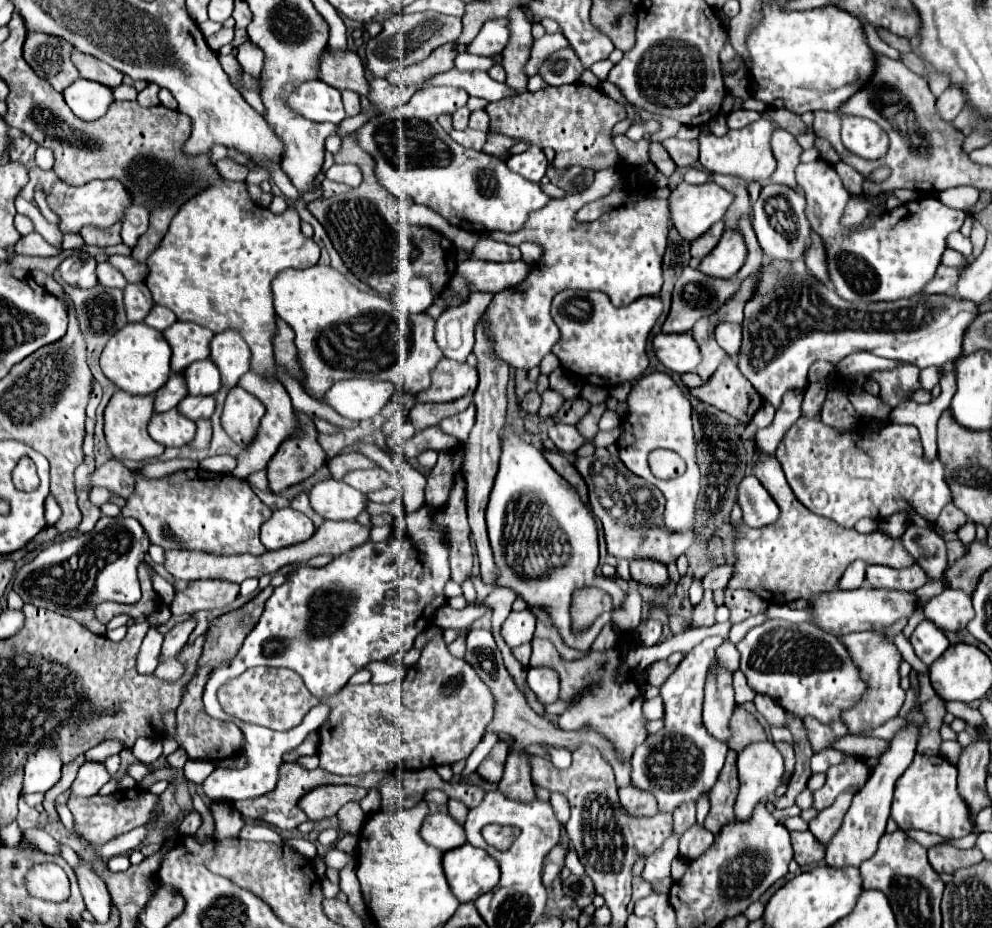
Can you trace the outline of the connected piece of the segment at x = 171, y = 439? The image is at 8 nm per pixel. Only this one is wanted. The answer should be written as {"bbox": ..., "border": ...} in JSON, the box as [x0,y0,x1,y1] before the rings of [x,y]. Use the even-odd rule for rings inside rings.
{"bbox":[149,409,197,447],"border":[[[179,409],[155,413],[149,421],[149,435],[165,447],[183,447],[195,437],[197,425],[187,419]]]}

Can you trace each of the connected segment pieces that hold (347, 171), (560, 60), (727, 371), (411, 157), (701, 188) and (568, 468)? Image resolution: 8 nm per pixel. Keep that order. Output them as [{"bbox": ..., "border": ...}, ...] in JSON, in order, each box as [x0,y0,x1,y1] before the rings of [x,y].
[{"bbox":[325,163,363,187],"border":[[[345,163],[345,165],[333,165],[333,167],[325,173],[325,177],[327,177],[329,181],[347,183],[347,185],[351,185],[351,187],[359,187],[359,185],[361,185],[361,179],[363,179],[359,167],[357,167],[357,165],[347,165],[347,163]]]},{"bbox":[539,47,583,85],"border":[[[565,47],[557,53],[553,53],[541,67],[539,75],[547,85],[567,85],[579,81],[579,75],[583,73],[583,65],[579,63],[579,57],[571,51],[571,47]]]},{"bbox":[691,357,763,425],"border":[[[727,357],[707,383],[691,389],[691,395],[707,405],[715,405],[717,409],[729,413],[743,425],[749,425],[753,415],[763,405],[763,399],[751,387],[749,379],[743,379],[735,357]]]},{"bbox":[357,87,551,231],"border":[[[433,87],[433,89],[421,89],[417,91],[411,101],[403,107],[397,107],[393,111],[383,111],[375,117],[371,117],[359,131],[357,139],[359,145],[373,155],[375,167],[377,167],[377,179],[379,183],[391,191],[391,193],[405,193],[409,195],[417,205],[427,205],[429,209],[437,211],[443,219],[447,219],[455,227],[463,227],[467,231],[519,231],[525,223],[525,215],[529,215],[535,209],[545,207],[551,197],[543,193],[539,183],[531,183],[523,179],[521,175],[513,173],[507,163],[499,157],[487,155],[483,151],[465,149],[459,143],[455,143],[445,129],[437,123],[437,115],[441,113],[453,113],[461,105],[465,105],[469,99],[467,91],[459,87]]]},{"bbox":[669,181,733,241],"border":[[[707,181],[703,185],[689,185],[689,183],[679,183],[677,189],[671,191],[669,195],[669,207],[671,207],[671,225],[679,231],[679,235],[687,241],[693,241],[697,237],[701,237],[713,223],[721,221],[723,215],[727,213],[729,205],[733,203],[733,195],[719,187],[713,181]]]},{"bbox":[543,451,587,503],"border":[[[543,451],[543,455],[545,455],[545,459],[549,461],[549,465],[551,465],[567,483],[571,483],[571,485],[577,489],[577,493],[579,493],[579,497],[583,499],[583,503],[587,503],[587,485],[585,485],[583,477],[579,475],[579,471],[565,459],[565,455],[561,455],[559,451]]]}]

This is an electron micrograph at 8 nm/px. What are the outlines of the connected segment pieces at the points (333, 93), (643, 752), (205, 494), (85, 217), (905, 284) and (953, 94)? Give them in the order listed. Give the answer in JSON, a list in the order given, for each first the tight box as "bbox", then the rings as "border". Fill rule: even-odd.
[{"bbox":[315,81,345,123],"border":[[[315,81],[315,121],[341,123],[345,117],[341,93],[323,81]]]},{"bbox":[631,637,729,813],"border":[[[707,637],[685,655],[675,673],[661,687],[661,697],[665,701],[663,731],[651,735],[647,743],[639,745],[633,751],[631,783],[643,787],[645,791],[651,791],[659,803],[659,811],[673,813],[681,803],[697,801],[701,793],[711,791],[719,777],[719,771],[723,769],[729,747],[723,747],[723,743],[711,739],[711,735],[703,731],[701,723],[703,685],[707,671],[715,661],[715,647],[721,643],[723,639],[719,637]]]},{"bbox":[121,469,273,555],"border":[[[205,469],[177,471],[163,479],[145,479],[139,473],[135,493],[121,509],[123,517],[137,519],[151,543],[163,549],[203,549],[213,553],[263,555],[267,549],[259,539],[259,529],[273,511],[253,493],[243,479],[217,475]]]},{"bbox":[47,181,131,233],"border":[[[57,181],[47,195],[49,207],[59,215],[61,223],[59,229],[67,233],[79,233],[81,227],[85,225],[95,225],[95,227],[109,227],[119,221],[119,215],[123,215],[123,207],[131,205],[131,199],[127,199],[127,191],[123,191],[121,183],[115,181],[91,181],[83,187],[71,187],[63,181]]]},{"bbox":[797,159,965,301],"border":[[[815,159],[811,163],[801,163],[797,167],[797,185],[803,189],[807,197],[807,215],[813,219],[813,231],[821,235],[827,247],[827,271],[829,281],[835,287],[835,293],[845,301],[897,301],[915,297],[921,287],[935,275],[935,269],[941,261],[941,255],[947,247],[947,237],[953,231],[959,231],[965,219],[965,211],[951,209],[943,205],[937,197],[921,197],[909,201],[893,211],[885,211],[879,219],[861,231],[852,232],[841,225],[841,217],[845,213],[845,205],[849,201],[849,193],[845,191],[837,171],[823,159]]]},{"bbox":[937,89,965,123],"border":[[[945,89],[945,93],[937,99],[937,113],[947,123],[951,123],[961,113],[963,107],[965,107],[963,93],[955,89]]]}]

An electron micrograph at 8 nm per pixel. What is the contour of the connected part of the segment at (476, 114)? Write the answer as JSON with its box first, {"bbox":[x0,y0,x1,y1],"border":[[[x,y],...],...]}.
{"bbox":[469,111,489,131],"border":[[[473,111],[469,119],[469,129],[487,131],[487,127],[489,127],[489,115],[485,111]]]}

